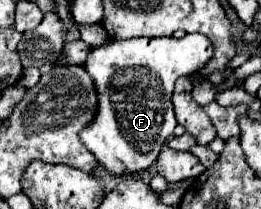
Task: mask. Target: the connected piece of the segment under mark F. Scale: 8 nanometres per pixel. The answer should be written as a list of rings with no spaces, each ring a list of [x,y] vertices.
[[[204,34],[184,38],[130,38],[92,48],[82,64],[98,90],[98,112],[90,126],[80,132],[86,148],[108,170],[110,176],[128,176],[148,170],[168,136],[176,128],[172,110],[172,90],[176,78],[196,74],[214,56],[214,46]]]

